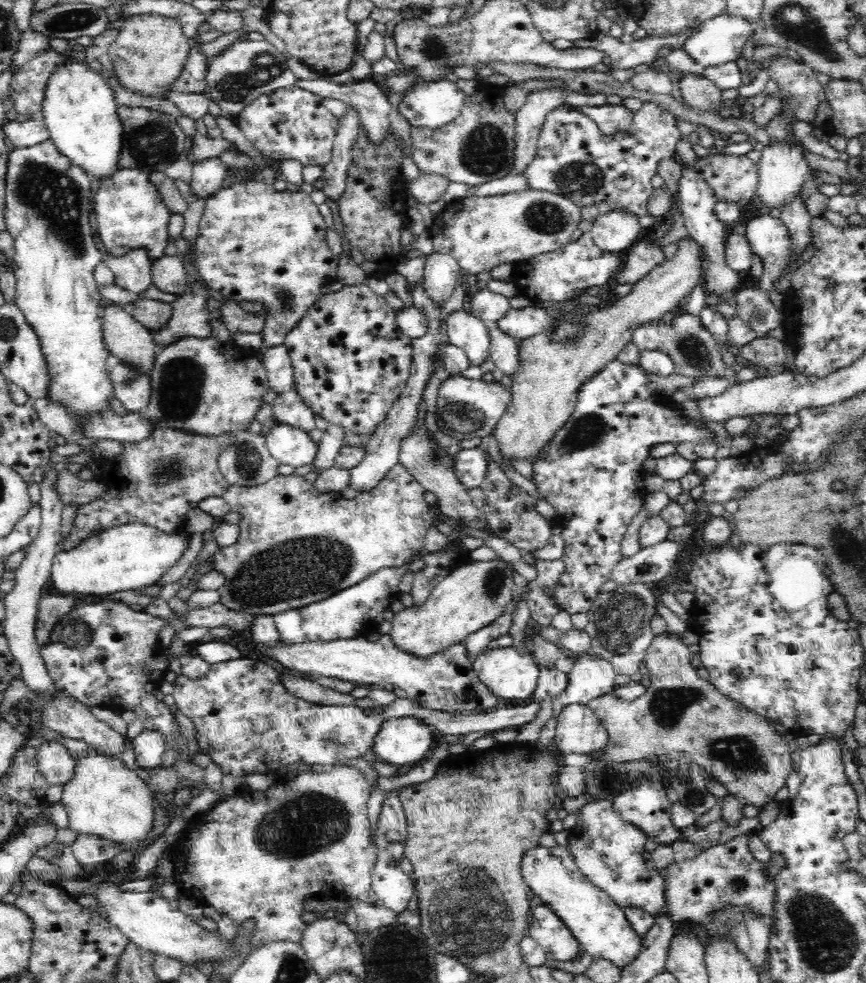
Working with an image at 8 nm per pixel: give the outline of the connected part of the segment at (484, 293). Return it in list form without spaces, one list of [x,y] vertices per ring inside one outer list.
[[[489,289],[478,290],[466,302],[466,307],[485,324],[496,323],[500,317],[511,309],[510,299]]]

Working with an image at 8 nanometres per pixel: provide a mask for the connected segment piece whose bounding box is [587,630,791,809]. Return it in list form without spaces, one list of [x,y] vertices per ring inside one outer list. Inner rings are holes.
[[[665,631],[659,636],[655,636],[653,642],[647,648],[645,654],[645,662],[647,669],[649,670],[648,677],[651,684],[648,684],[648,689],[642,696],[632,696],[632,700],[624,700],[624,696],[620,696],[620,692],[616,692],[617,686],[610,692],[605,693],[604,696],[598,696],[595,700],[592,700],[587,705],[592,711],[594,711],[600,718],[602,725],[605,726],[605,730],[608,731],[608,741],[605,742],[605,746],[602,749],[598,749],[596,752],[590,752],[589,754],[595,760],[606,760],[610,762],[624,762],[624,761],[635,761],[648,758],[648,756],[660,756],[660,754],[665,754],[668,758],[674,758],[680,763],[696,763],[700,766],[701,770],[704,771],[704,776],[707,778],[716,779],[716,782],[724,786],[725,790],[732,795],[736,795],[738,799],[742,799],[744,803],[753,804],[758,808],[764,807],[769,801],[774,799],[774,794],[786,785],[786,778],[788,778],[788,773],[791,771],[791,759],[790,759],[790,747],[788,747],[788,742],[784,740],[782,734],[780,734],[772,724],[768,723],[766,718],[762,715],[748,710],[742,704],[728,699],[723,696],[719,691],[713,686],[713,684],[708,680],[700,678],[698,675],[697,668],[692,666],[690,663],[690,650],[688,645],[684,644],[682,638],[680,638],[681,631]]]

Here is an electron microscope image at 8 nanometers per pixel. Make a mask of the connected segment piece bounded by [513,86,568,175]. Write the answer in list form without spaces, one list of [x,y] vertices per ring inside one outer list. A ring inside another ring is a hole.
[[[567,86],[544,88],[527,94],[526,103],[515,113],[517,134],[515,137],[514,173],[523,174],[537,152],[537,143],[546,116],[550,110],[565,106]]]

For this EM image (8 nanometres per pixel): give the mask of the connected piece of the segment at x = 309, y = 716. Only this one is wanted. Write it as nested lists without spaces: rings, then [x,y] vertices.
[[[248,656],[236,660],[220,661],[211,664],[209,671],[202,677],[193,679],[184,675],[176,677],[174,685],[174,704],[179,711],[187,716],[193,723],[196,754],[208,755],[212,762],[220,765],[222,774],[233,774],[234,776],[246,776],[246,774],[275,773],[281,767],[291,764],[321,764],[328,768],[338,765],[340,760],[348,758],[360,758],[368,750],[371,750],[373,740],[384,721],[391,718],[412,716],[426,723],[428,728],[437,734],[470,734],[470,732],[493,732],[511,728],[513,725],[521,727],[530,722],[541,708],[541,703],[531,698],[524,702],[508,702],[499,707],[499,710],[492,714],[469,714],[469,712],[449,713],[444,711],[431,710],[420,706],[408,698],[397,698],[392,705],[386,705],[382,709],[374,708],[366,713],[356,705],[333,705],[308,703],[306,700],[297,699],[289,695],[277,678],[277,672],[270,665],[263,661],[250,659]]]

